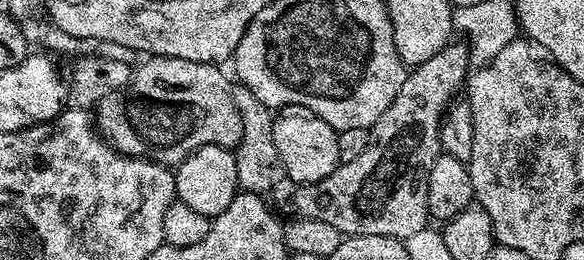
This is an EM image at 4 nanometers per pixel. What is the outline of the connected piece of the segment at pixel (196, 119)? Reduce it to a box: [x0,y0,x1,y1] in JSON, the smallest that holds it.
[95,56,243,166]

